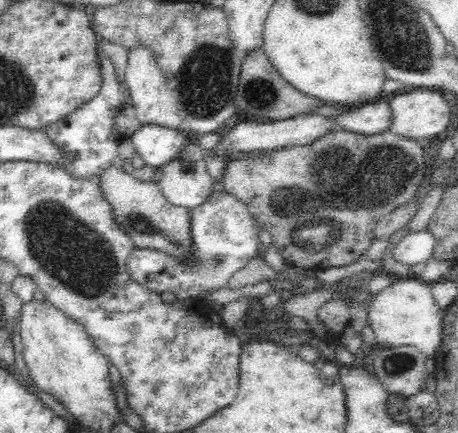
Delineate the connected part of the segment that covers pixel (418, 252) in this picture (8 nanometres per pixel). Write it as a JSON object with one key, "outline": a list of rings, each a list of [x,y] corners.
{"outline":[[[426,229],[417,232],[408,232],[395,247],[393,257],[405,265],[413,266],[432,257],[435,248],[435,239]]]}

